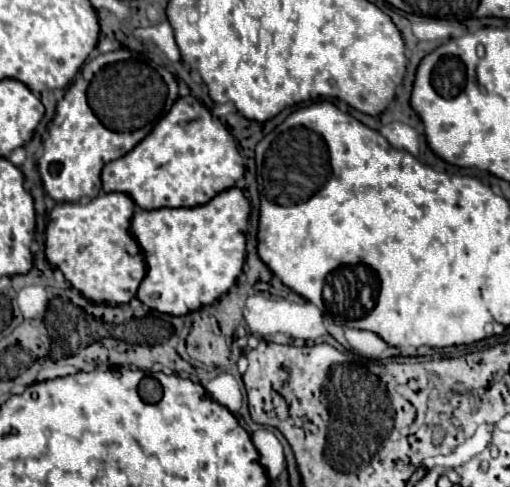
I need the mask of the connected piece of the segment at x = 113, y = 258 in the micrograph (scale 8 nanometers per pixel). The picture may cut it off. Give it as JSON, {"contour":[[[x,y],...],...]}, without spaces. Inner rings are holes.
{"contour":[[[101,193],[99,197],[87,201],[87,203],[59,203],[49,213],[49,225],[47,225],[47,241],[45,241],[45,253],[51,265],[59,267],[65,275],[65,279],[79,289],[85,297],[89,297],[93,303],[129,303],[141,279],[145,277],[145,255],[137,243],[137,239],[131,235],[131,217],[133,217],[135,203],[125,193]]]}

